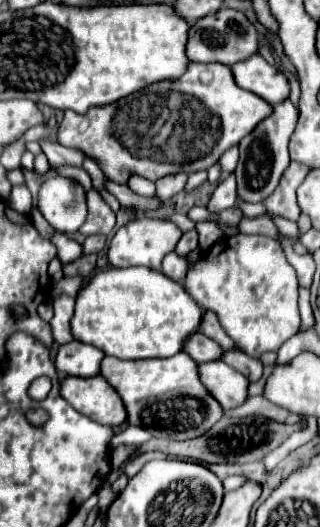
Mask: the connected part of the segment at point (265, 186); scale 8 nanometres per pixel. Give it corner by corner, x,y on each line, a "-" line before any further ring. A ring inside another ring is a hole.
286,100
282,104
276,104
272,116
260,122
254,128
254,132
240,142
240,160
236,166
236,184
238,184
236,194
242,202
264,202
264,198
268,198
268,194
276,190
282,172
290,164
288,140
296,128
296,120
298,120
298,112
292,106
292,102

